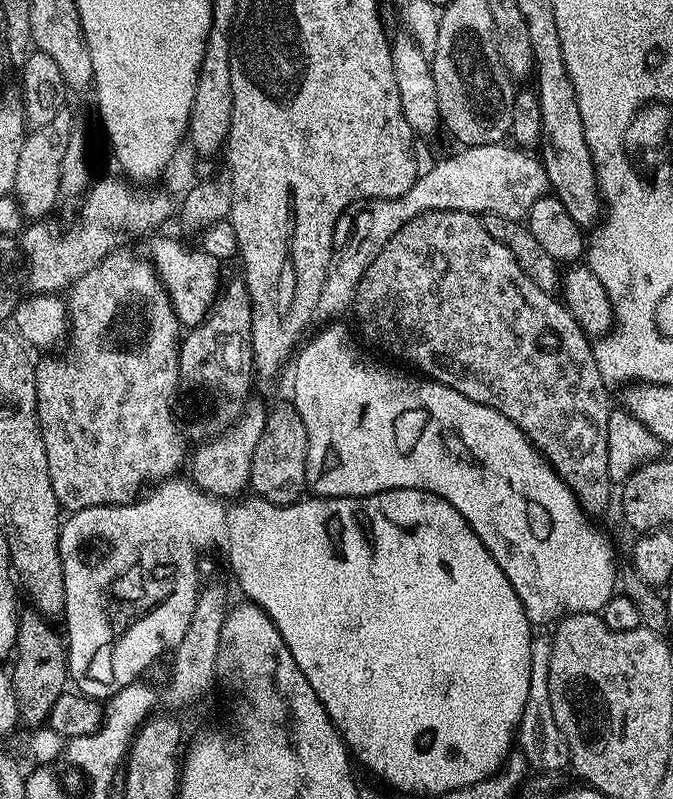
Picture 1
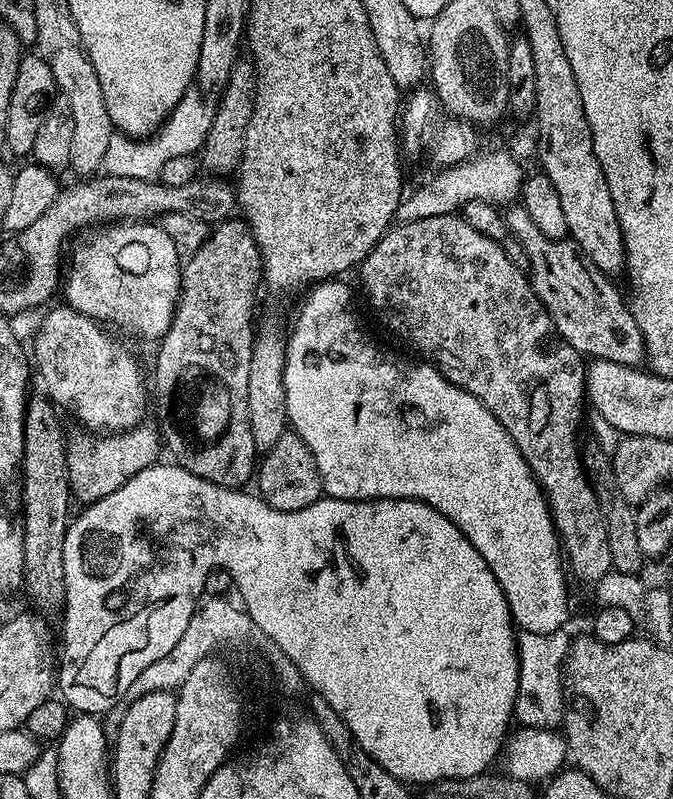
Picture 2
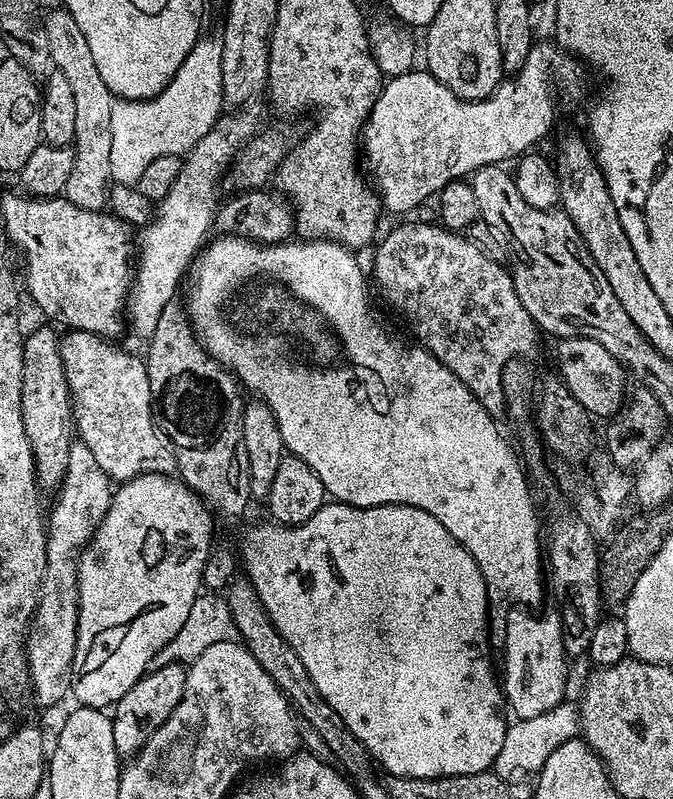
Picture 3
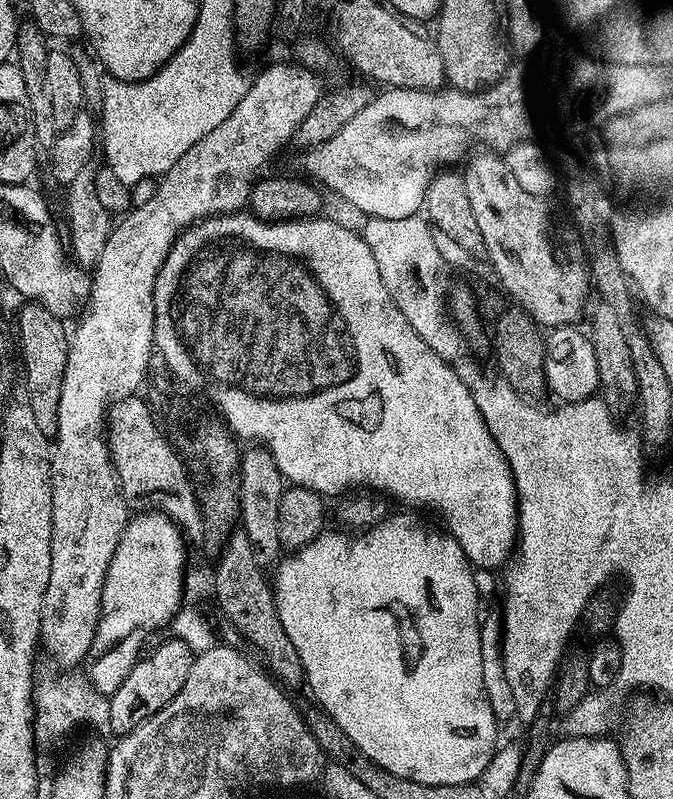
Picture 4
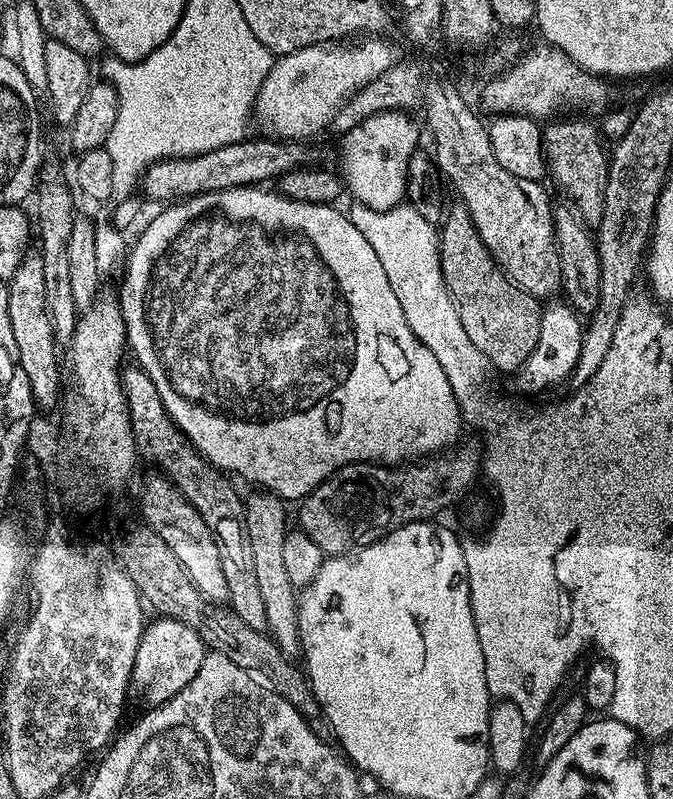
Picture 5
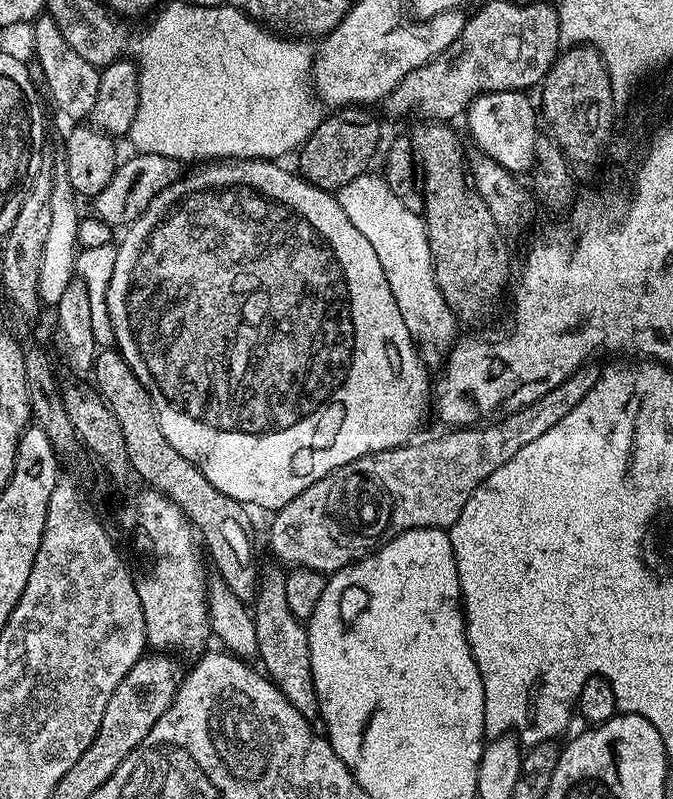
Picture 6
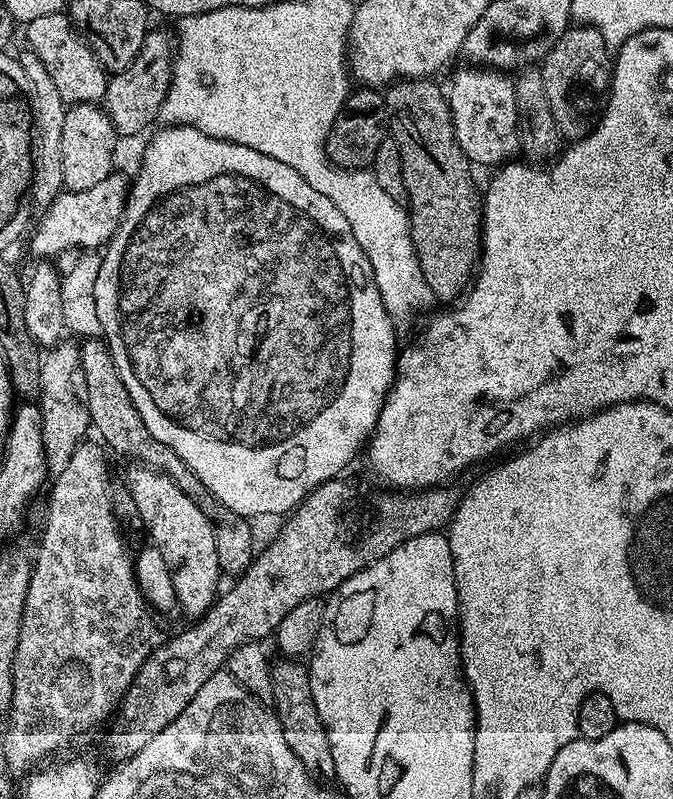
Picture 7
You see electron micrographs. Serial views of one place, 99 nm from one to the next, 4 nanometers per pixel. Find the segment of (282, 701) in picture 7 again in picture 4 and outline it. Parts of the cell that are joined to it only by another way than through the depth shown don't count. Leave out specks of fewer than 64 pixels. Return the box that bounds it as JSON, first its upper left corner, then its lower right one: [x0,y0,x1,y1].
[238,446,286,566]

